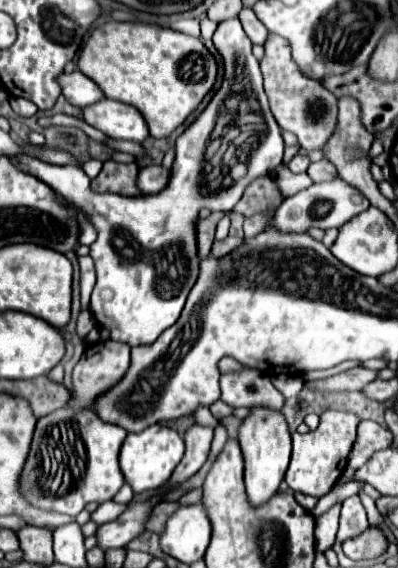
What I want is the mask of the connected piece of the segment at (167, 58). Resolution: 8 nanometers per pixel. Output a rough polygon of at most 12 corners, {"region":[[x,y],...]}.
{"region":[[106,22],[78,68],[170,136],[214,88],[200,38]]}

